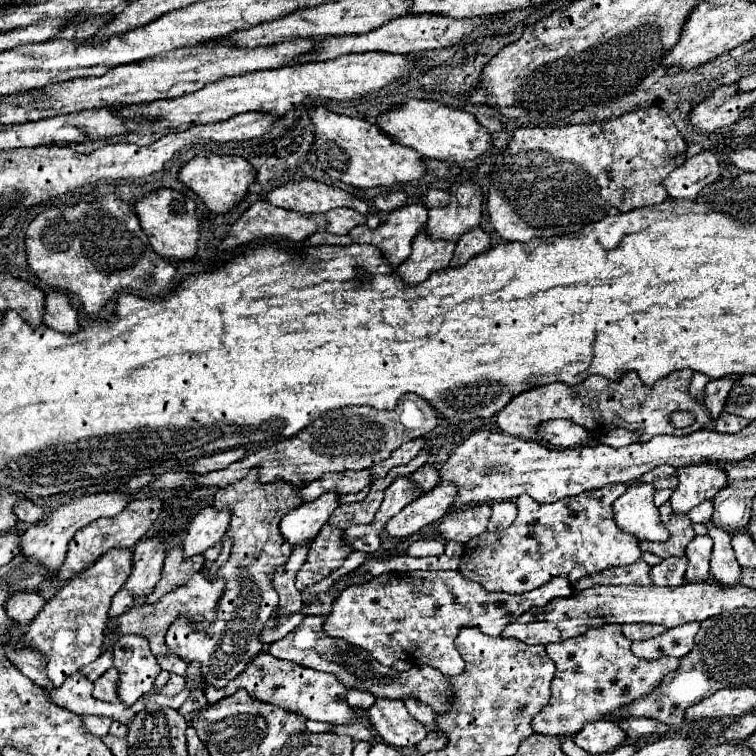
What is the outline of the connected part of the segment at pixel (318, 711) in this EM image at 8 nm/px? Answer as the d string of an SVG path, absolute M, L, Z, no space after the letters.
M259 653L249 663L249 669L245 669L245 673L241 673L241 677L237 677L237 681L231 681L225 689L209 689L205 691L205 695L209 703L217 703L229 693L235 693L239 687L247 689L259 701L281 705L283 709L301 713L303 717L313 719L313 721L327 721L327 723L341 725L341 723L349 723L357 719L357 709L347 705L345 687L337 681L337 677L323 673L323 671L309 669L309 667L301 667L285 659L277 659L269 653Z

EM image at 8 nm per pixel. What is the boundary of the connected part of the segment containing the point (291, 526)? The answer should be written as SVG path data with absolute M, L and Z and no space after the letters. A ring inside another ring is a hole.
M325 493L317 501L301 503L281 519L281 535L291 547L309 545L337 507L337 493Z

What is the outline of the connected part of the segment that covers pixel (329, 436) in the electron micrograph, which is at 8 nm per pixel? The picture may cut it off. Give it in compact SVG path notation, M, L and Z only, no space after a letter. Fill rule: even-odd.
M405 395L399 399L397 409L393 411L377 411L369 407L345 407L333 413L325 413L325 417L319 417L309 427L299 431L295 437L283 439L275 443L273 447L261 449L259 453L247 455L245 459L229 465L223 471L213 473L185 473L185 471L167 471L151 483L151 489L195 489L195 487L227 487L235 481L241 481L253 467L259 471L261 483L273 483L273 481L285 481L291 485L307 485L315 479L319 479L323 473L343 473L343 471L363 471L369 469L373 463L385 461L397 447L403 443L427 435L431 429L435 429L439 423L437 411L429 405L429 401L423 401L417 395Z

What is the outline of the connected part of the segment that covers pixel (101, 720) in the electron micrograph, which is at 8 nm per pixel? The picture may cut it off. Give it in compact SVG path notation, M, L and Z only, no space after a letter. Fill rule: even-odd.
M83 717L83 719L85 719L87 731L97 737L105 737L109 733L111 723L113 723L113 721L109 721L109 717Z

